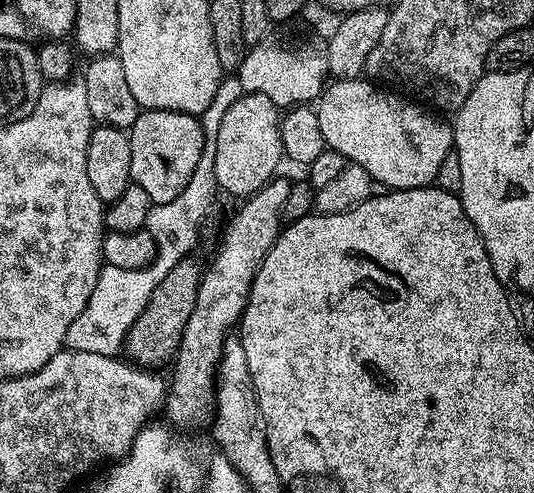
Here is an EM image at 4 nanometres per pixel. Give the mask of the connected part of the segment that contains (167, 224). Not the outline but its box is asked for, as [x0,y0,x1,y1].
[66,74,244,356]

